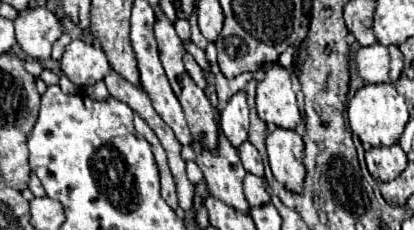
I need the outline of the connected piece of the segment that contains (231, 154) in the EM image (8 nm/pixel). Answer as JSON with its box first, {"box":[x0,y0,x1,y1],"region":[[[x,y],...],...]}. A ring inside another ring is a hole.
{"box":[193,132,251,214],"region":[[[219,132],[219,150],[217,152],[207,152],[201,148],[201,144],[193,142],[195,152],[197,152],[197,164],[201,166],[209,194],[227,206],[235,208],[241,214],[249,214],[251,206],[243,194],[243,180],[247,176],[239,152],[225,140],[225,136]]]}

